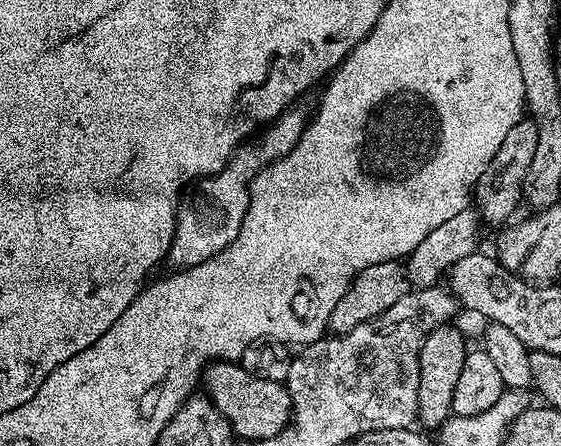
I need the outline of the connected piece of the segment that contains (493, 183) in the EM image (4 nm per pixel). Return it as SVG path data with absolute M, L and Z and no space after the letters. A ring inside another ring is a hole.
M523 116L508 131L508 136L504 136L504 144L500 144L496 156L492 156L488 168L484 168L480 180L474 185L472 202L483 223L490 225L491 222L492 225L501 227L515 217L515 215L513 216L514 209L517 208L518 202L520 206L523 201L522 185L524 184L524 176L528 176L528 168L532 165L532 156L535 153L536 124L533 118Z

